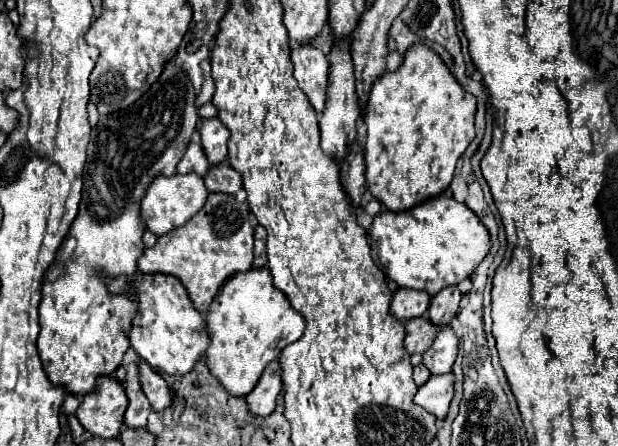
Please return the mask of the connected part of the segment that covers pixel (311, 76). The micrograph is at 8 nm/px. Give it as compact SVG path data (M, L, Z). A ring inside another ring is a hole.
M291 46L293 76L299 88L307 94L317 116L323 114L323 104L327 102L327 72L329 60L325 54L313 46Z

